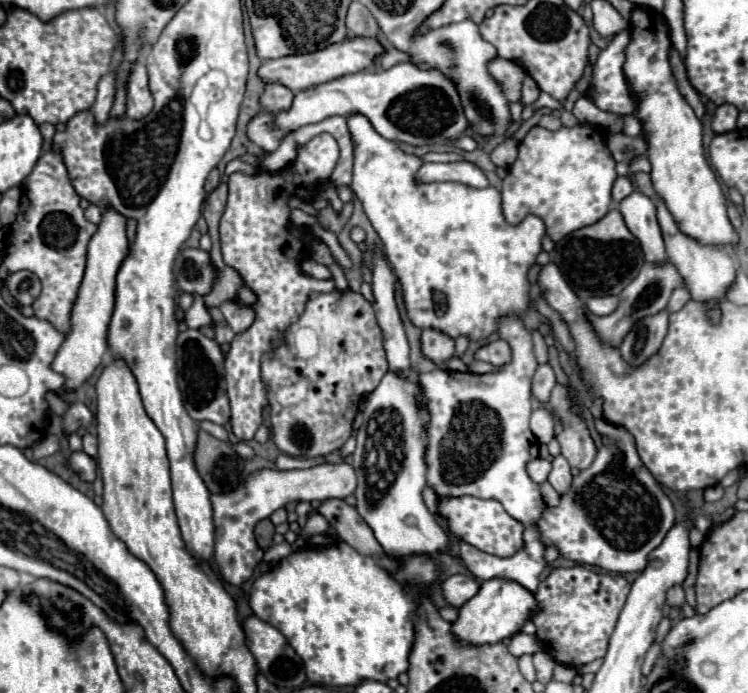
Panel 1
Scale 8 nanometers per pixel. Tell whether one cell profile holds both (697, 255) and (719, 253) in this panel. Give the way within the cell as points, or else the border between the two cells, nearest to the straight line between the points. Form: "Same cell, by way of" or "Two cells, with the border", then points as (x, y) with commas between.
Same cell, by way of (708, 254)

